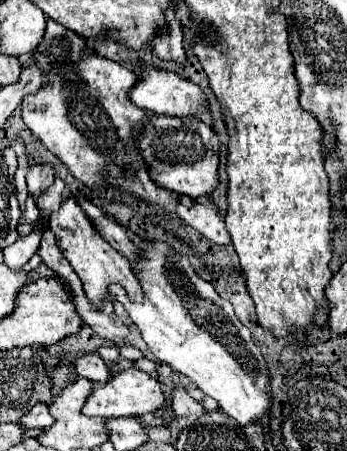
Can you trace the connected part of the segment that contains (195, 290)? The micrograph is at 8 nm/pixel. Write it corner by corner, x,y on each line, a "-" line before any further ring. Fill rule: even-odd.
145,240
143,260
133,270
141,280
145,302
129,302
123,288
115,284
109,294
125,306
155,358
187,376
207,396
213,396
221,410
241,426
259,422
265,428
273,404
269,370
253,344
249,328
235,316
231,302
223,300
207,280
197,276
187,256
177,254
163,242

